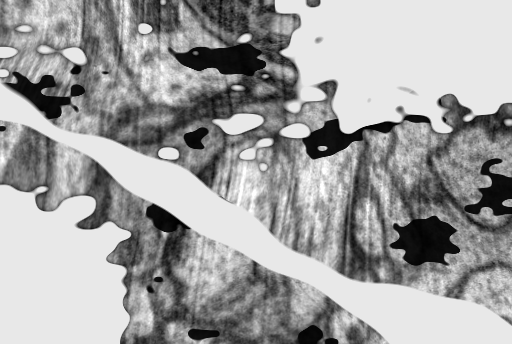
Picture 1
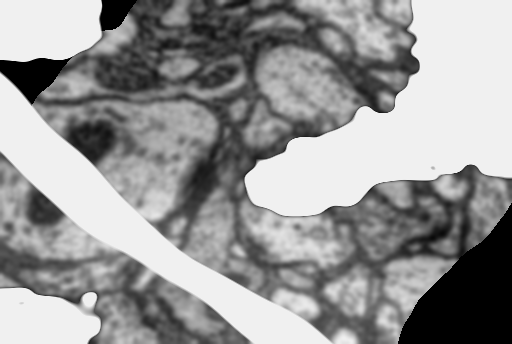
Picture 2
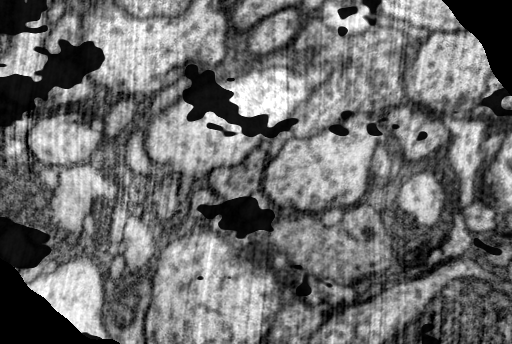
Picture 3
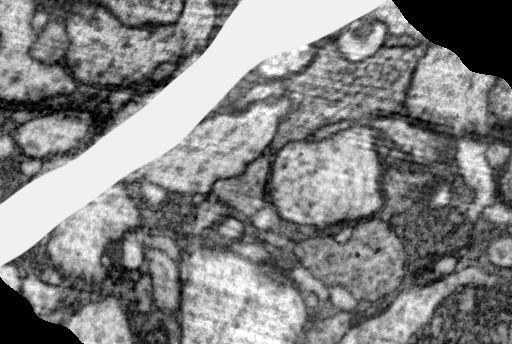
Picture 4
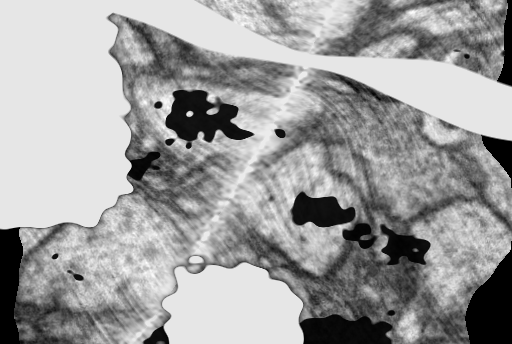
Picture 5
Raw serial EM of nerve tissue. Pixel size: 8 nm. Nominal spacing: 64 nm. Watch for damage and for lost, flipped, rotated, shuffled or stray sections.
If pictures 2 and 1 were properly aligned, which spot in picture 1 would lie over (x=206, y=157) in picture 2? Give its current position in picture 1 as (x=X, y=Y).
(x=211, y=94)

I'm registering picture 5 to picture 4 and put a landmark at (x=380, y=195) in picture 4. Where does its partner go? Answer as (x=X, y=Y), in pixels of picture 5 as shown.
(x=325, y=269)

